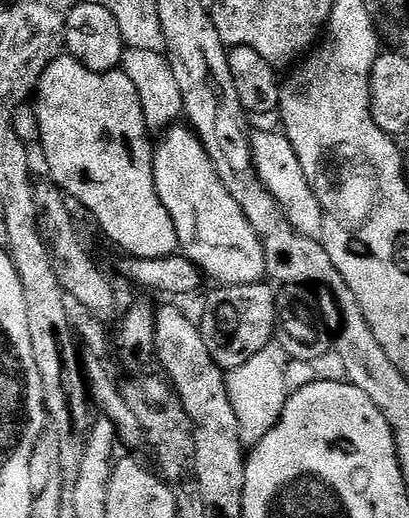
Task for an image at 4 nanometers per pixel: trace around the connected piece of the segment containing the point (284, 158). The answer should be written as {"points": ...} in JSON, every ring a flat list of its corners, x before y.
{"points":[[255,131,253,135,253,154,255,169,259,173,260,181,267,186,267,191,283,207,283,212,289,221,301,234,310,239,322,240,323,237,323,210,305,177,305,169,287,140,286,134,279,131]]}

